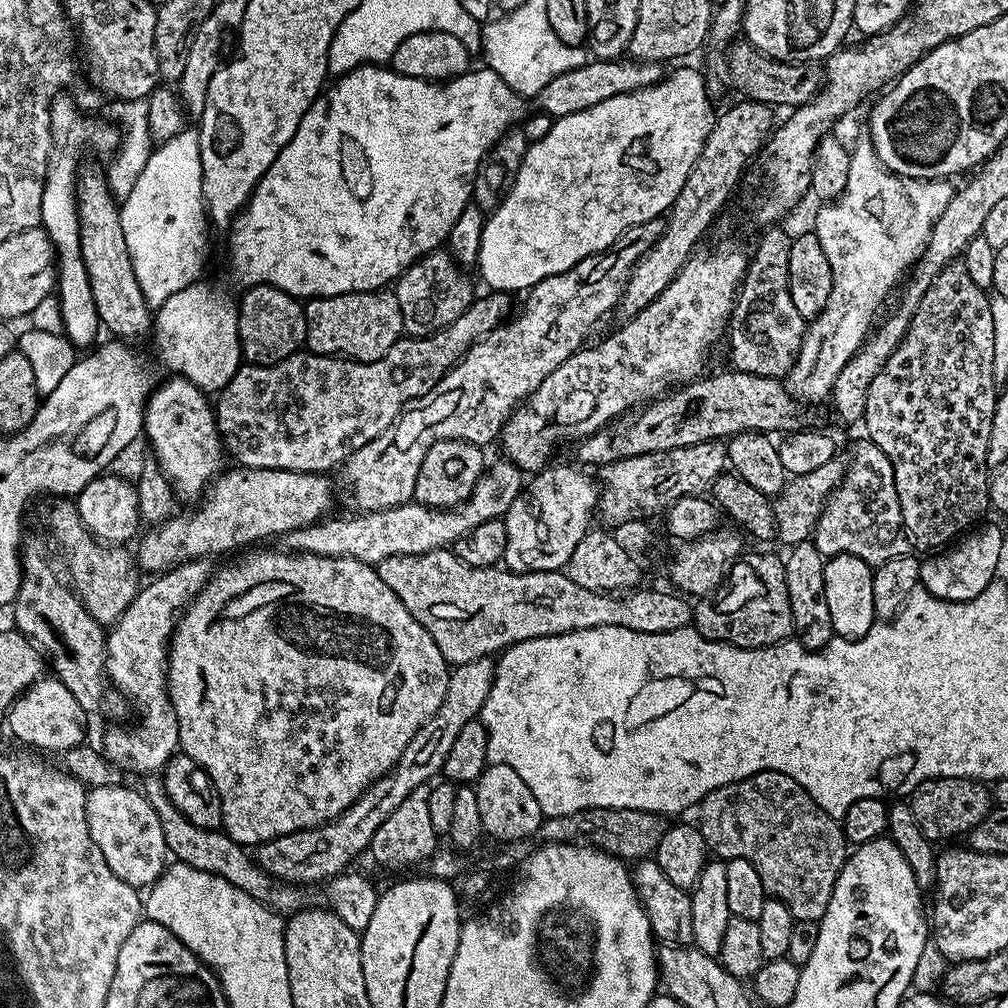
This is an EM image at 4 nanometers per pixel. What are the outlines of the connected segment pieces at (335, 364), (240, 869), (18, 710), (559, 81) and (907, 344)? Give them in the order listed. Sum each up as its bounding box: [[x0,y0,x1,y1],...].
[[214,290,513,474],[143,774,302,914],[6,678,86,754],[538,58,662,118],[862,262,998,550]]

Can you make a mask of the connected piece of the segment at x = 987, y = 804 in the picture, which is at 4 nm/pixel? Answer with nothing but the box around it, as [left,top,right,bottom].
[908,779,994,844]

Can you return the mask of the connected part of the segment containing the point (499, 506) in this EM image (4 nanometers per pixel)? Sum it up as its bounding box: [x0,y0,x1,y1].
[282,458,525,566]

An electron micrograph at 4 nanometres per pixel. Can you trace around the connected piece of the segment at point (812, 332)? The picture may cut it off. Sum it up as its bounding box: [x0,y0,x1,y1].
[786,139,954,405]

